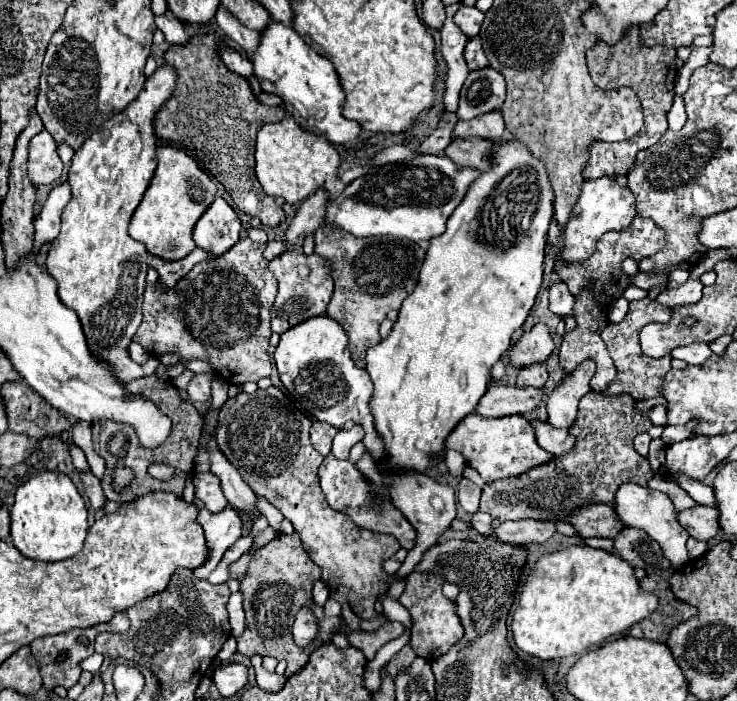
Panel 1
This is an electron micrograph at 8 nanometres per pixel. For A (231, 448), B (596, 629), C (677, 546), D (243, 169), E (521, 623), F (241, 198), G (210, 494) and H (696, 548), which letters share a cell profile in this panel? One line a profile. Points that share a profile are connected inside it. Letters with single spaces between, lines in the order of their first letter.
A
B E
C
D F
G
H

